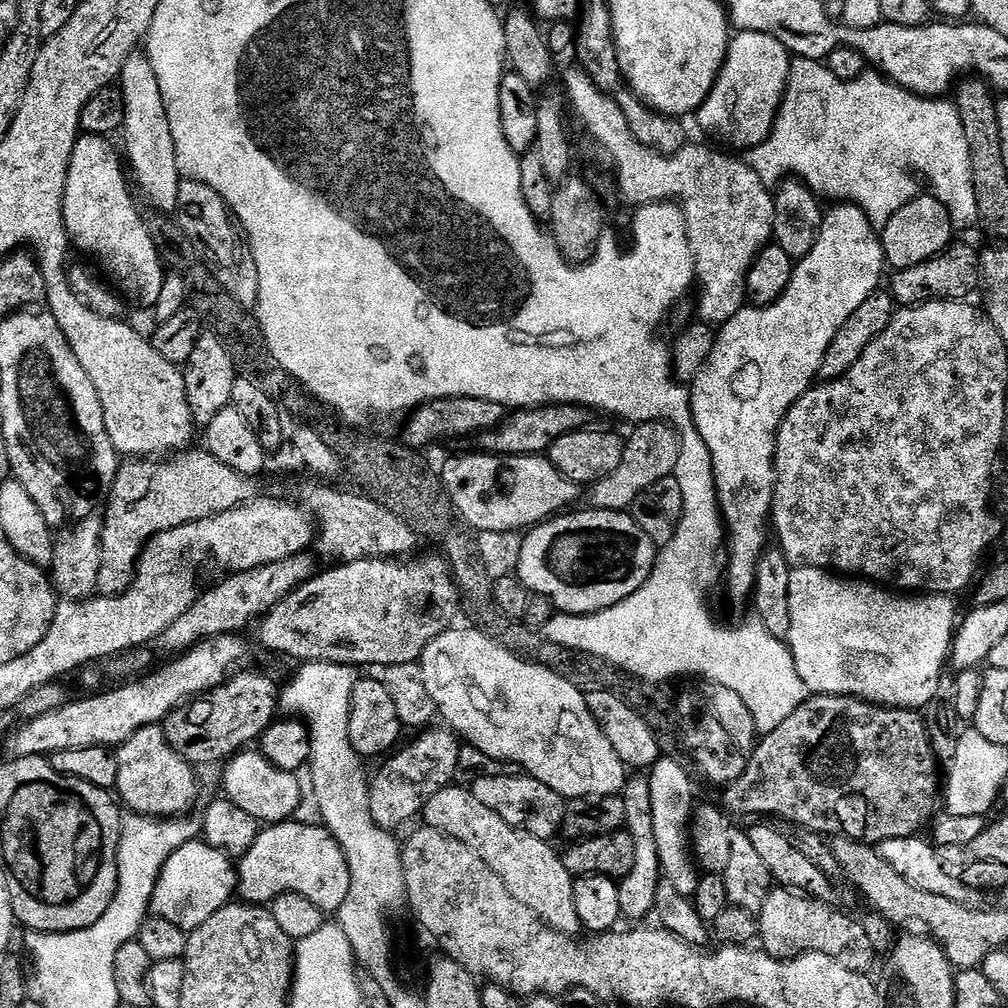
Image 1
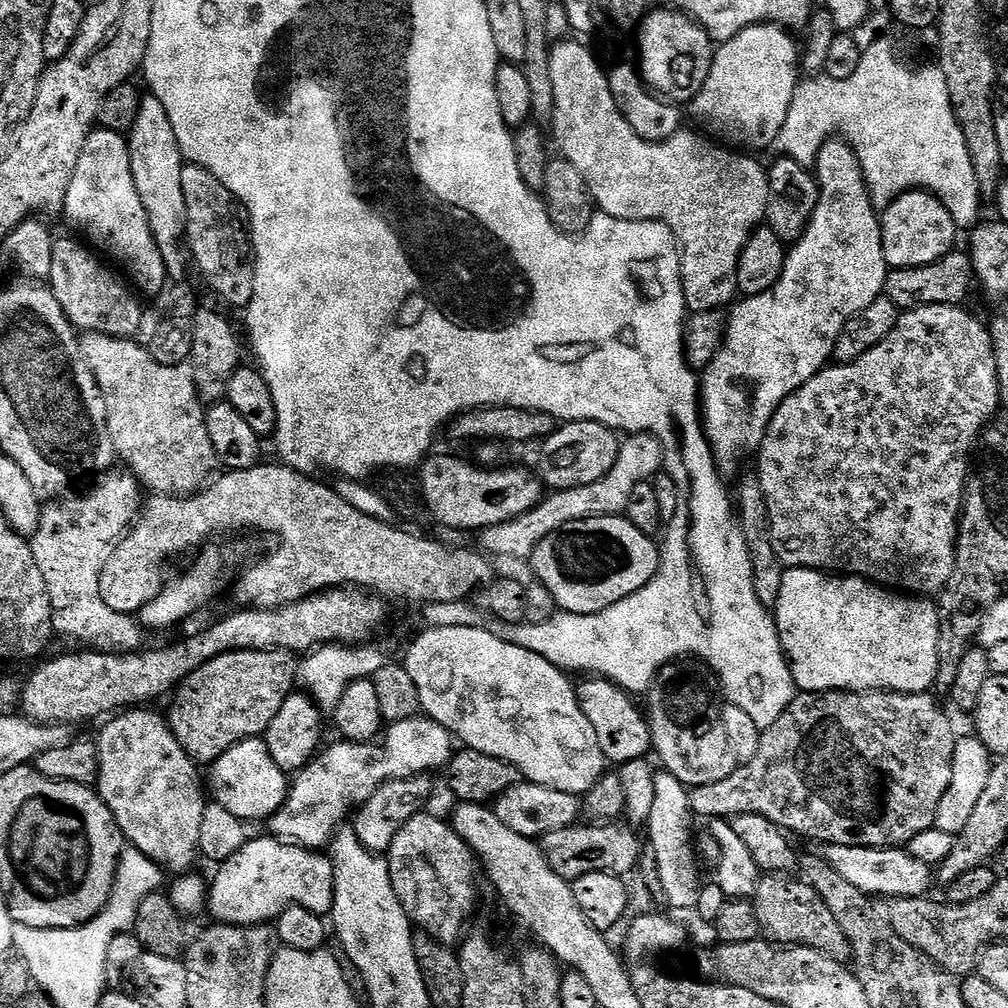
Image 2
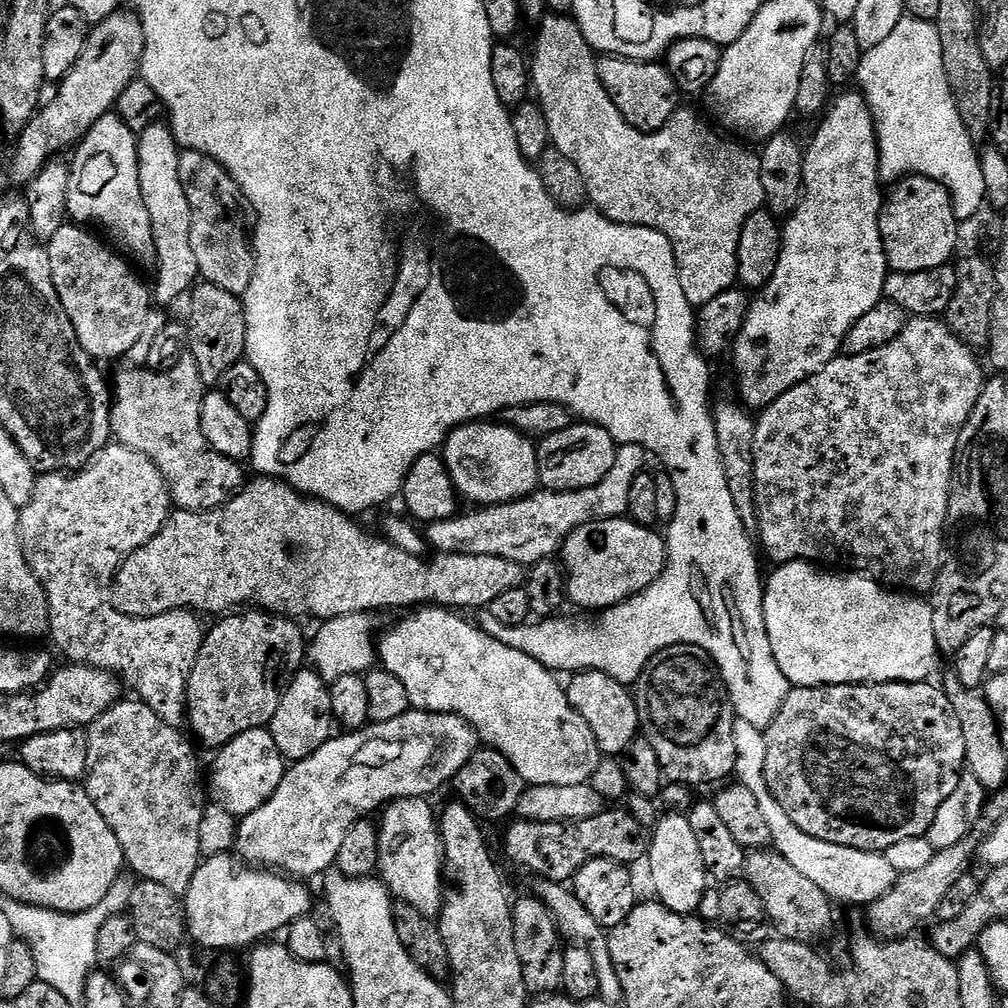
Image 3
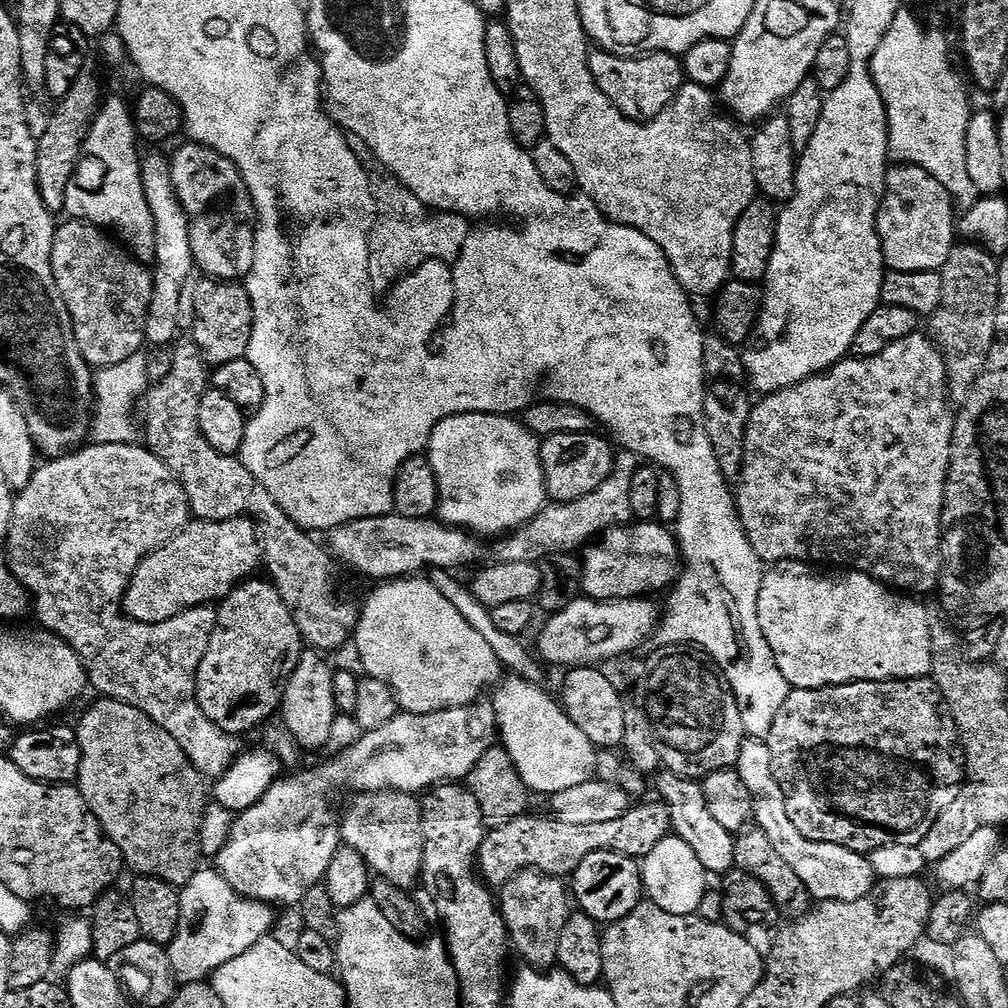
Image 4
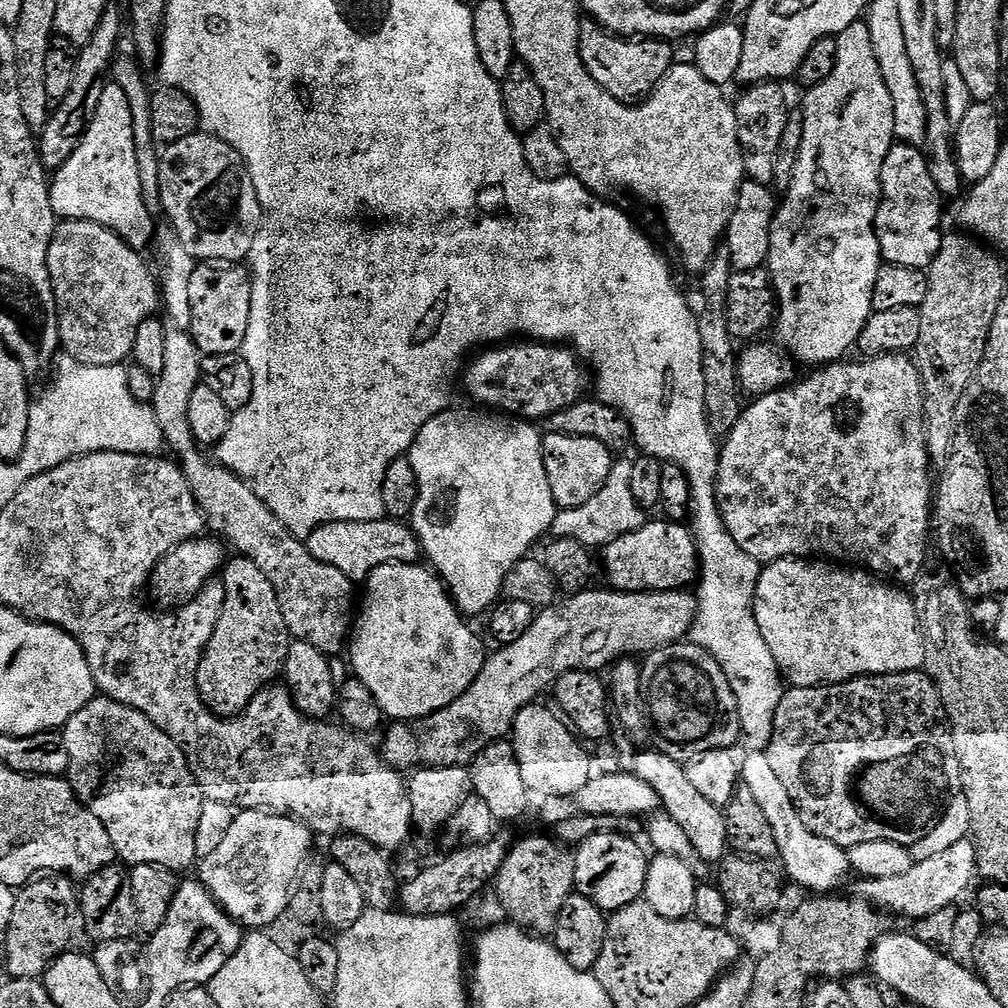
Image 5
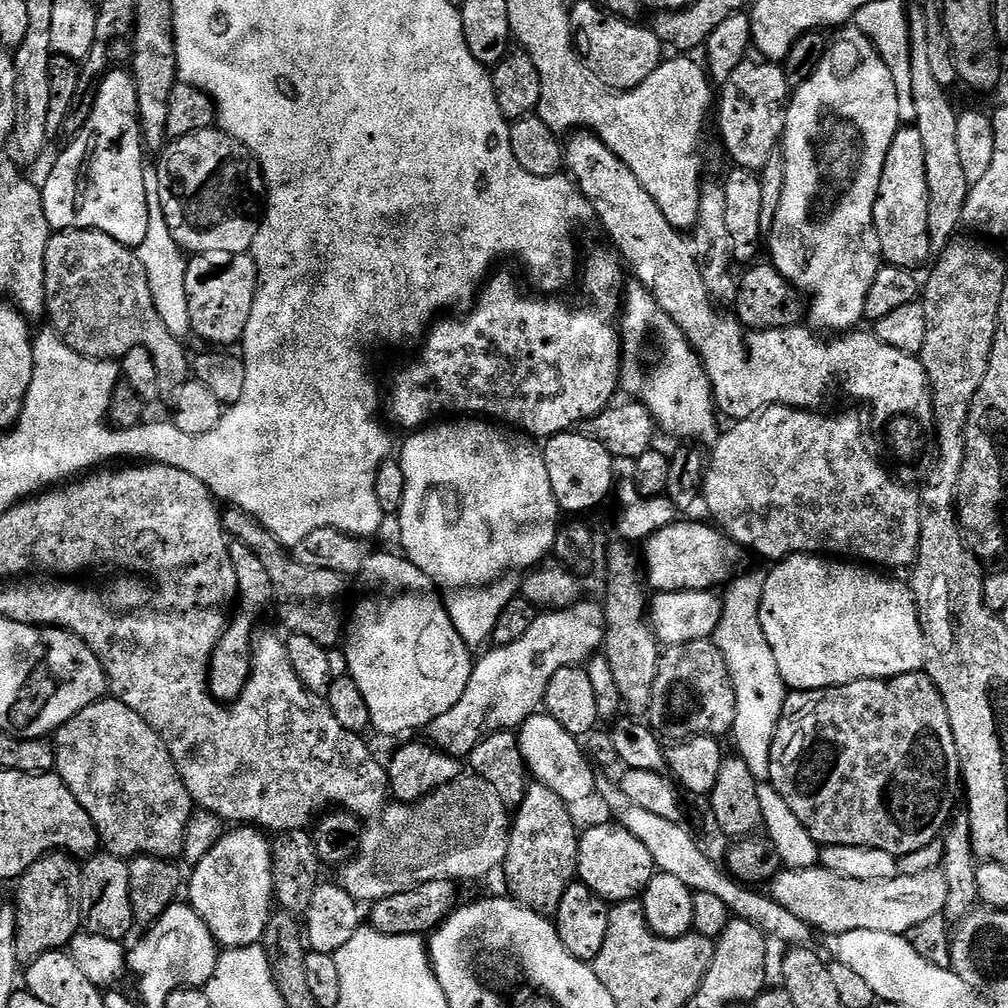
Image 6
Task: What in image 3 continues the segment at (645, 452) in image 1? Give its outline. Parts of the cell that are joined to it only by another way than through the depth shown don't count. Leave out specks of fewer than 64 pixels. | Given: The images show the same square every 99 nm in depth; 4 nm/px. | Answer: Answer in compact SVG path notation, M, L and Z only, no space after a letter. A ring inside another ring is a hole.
M622 444L616 449L614 466L610 466L610 474L598 482L598 486L587 488L581 492L549 492L537 490L522 500L513 501L511 504L496 504L484 506L479 510L468 510L463 514L457 514L449 520L439 520L437 524L427 525L426 540L435 551L440 554L490 554L490 558L506 558L510 562L518 562L525 566L531 566L543 560L555 557L564 546L567 538L578 526L586 526L595 520L618 520L628 515L628 503L630 502L630 485L634 478L638 478L640 472L645 471L646 453L642 446Z

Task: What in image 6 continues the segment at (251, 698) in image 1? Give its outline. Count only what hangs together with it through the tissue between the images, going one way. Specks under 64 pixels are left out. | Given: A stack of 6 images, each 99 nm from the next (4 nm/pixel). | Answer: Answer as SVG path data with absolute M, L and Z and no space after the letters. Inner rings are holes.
M232 540L228 549L234 562L234 574L238 574L238 607L235 609L236 617L231 617L208 664L208 690L213 698L221 702L238 699L248 684L252 673L254 637L257 635L256 619L267 610L268 604L270 608L274 600L270 574L266 574L266 566L262 566L258 554L254 554L254 550L250 550L250 546L246 546L241 540Z

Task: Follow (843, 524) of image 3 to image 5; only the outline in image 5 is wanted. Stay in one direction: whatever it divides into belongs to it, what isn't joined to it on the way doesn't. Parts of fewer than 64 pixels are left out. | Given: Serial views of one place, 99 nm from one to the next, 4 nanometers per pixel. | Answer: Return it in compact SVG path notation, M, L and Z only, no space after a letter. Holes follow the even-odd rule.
M893 354L891 356L874 356L871 358L860 358L857 364L844 364L848 362L833 362L827 366L820 366L815 369L813 376L797 379L786 388L780 388L776 392L767 392L764 396L755 397L745 407L744 412L738 418L734 430L730 430L727 436L723 437L719 445L720 461L718 462L718 474L716 475L716 501L722 514L722 522L726 522L726 530L730 530L730 538L750 554L760 565L773 564L775 560L785 558L823 558L828 562L839 562L844 566L855 566L857 569L871 572L877 578L883 578L888 582L895 582L900 586L912 586L920 579L925 571L924 563L928 560L928 532L934 528L934 476L932 480L932 471L934 465L932 459L928 457L928 439L924 433L924 383L920 377L920 371L916 368L916 361L908 354Z

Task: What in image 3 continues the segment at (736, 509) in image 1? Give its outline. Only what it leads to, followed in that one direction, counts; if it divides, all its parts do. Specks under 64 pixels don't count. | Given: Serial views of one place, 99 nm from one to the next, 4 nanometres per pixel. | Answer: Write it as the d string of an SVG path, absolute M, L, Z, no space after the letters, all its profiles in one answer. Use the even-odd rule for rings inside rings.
M853 90L853 92L846 93L845 96L838 97L837 95L834 103L827 109L823 120L824 125L817 130L816 137L812 140L812 145L807 145L804 153L804 199L796 207L796 211L787 217L786 223L783 225L784 245L778 258L778 270L774 270L774 278L770 278L770 282L757 295L760 297L757 300L755 297L749 303L748 317L742 326L742 334L738 334L736 339L734 349L734 357L736 356L736 388L740 391L741 397L739 396L739 399L752 410L767 408L769 404L775 402L782 394L786 394L786 390L790 390L794 386L801 384L806 378L818 374L818 370L822 370L830 361L841 355L844 339L850 330L850 326L854 326L854 322L858 322L858 318L862 318L862 314L867 314L868 311L874 310L874 306L884 299L884 283L890 269L888 267L888 259L884 253L884 247L882 246L880 209L886 203L886 196L885 193L884 196L880 193L880 187L882 187L880 178L880 142L876 139L876 124L872 120L872 112L868 109L868 103L864 101L863 95L859 91Z

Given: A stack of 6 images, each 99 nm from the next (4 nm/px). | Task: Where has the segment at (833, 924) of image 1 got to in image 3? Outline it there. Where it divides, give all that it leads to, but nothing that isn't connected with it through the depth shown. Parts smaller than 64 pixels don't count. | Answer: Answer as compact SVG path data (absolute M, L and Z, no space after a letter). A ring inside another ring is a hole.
M752 850L744 857L743 879L758 890L758 898L766 905L769 925L785 940L816 942L832 928L833 901L806 874L801 874L775 850Z

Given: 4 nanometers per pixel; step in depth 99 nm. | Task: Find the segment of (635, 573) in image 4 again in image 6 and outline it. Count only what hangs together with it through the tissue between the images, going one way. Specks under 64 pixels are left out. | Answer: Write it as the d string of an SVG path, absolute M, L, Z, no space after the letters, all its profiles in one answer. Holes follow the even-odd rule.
M696 518L677 519L675 524L643 541L642 567L647 587L653 593L716 590L737 571L736 559L742 555L741 549L711 523L699 524L692 519Z

